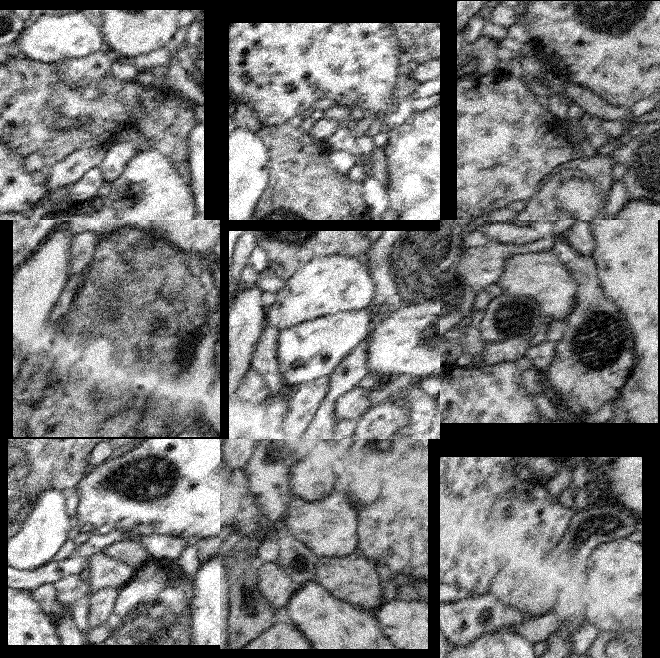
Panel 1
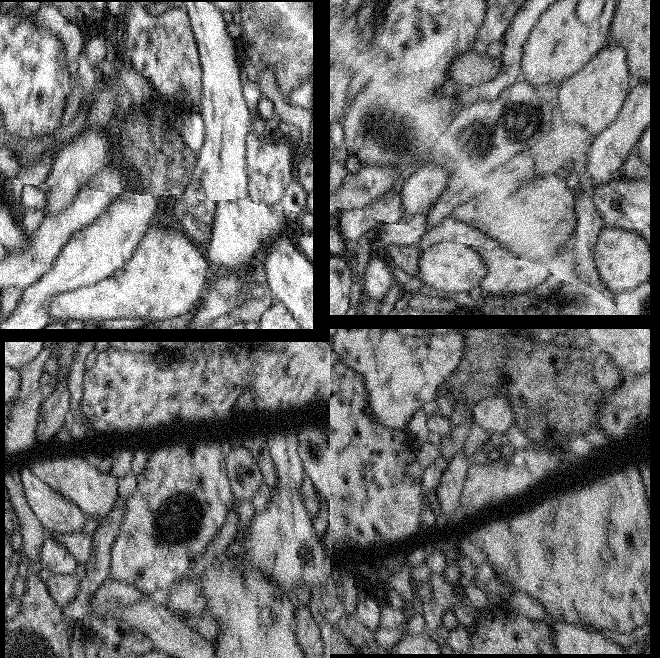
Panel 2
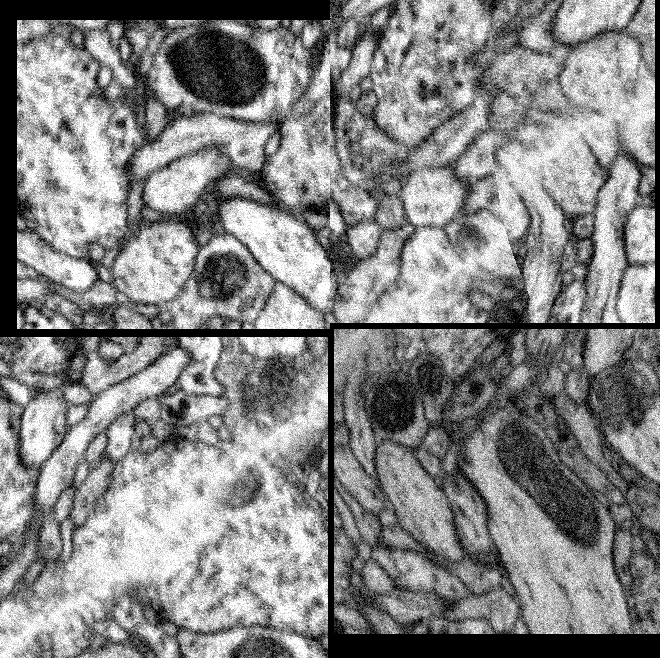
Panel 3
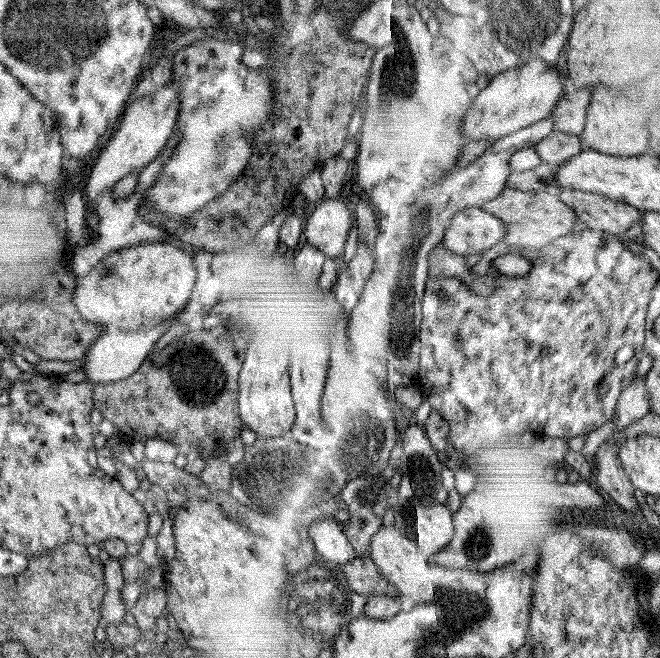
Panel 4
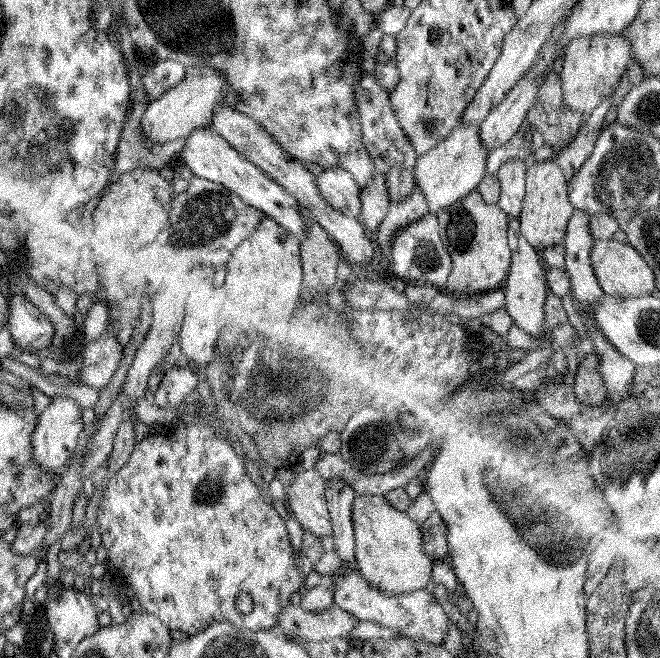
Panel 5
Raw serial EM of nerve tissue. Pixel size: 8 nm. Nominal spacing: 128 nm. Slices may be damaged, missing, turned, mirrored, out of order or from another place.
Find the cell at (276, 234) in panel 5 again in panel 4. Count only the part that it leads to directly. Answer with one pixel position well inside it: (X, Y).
(266, 403)

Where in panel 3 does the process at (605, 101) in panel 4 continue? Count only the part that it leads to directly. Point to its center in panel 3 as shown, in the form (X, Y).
(601, 73)

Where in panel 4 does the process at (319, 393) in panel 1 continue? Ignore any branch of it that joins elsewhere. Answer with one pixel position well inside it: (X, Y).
(349, 287)

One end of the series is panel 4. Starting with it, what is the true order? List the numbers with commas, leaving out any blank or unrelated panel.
4, 1, 2, 3, 5

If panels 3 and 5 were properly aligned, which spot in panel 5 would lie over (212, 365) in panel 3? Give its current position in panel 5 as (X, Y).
(218, 330)

